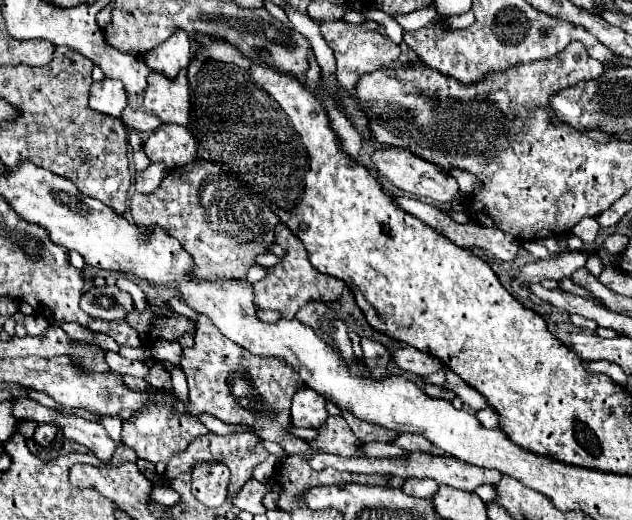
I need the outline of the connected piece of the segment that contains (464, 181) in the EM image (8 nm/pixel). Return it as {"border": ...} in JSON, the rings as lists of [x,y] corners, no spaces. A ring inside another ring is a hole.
{"border":[[[456,167],[451,169],[450,174],[457,180],[460,191],[466,195],[471,194],[471,192],[479,189],[482,186],[474,175],[462,171]]]}

